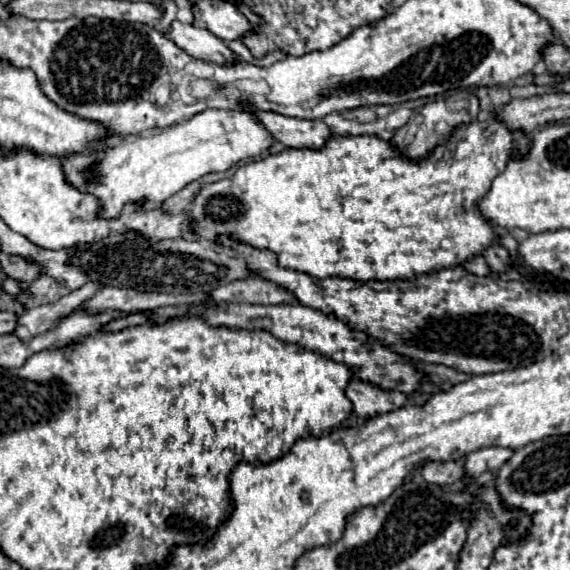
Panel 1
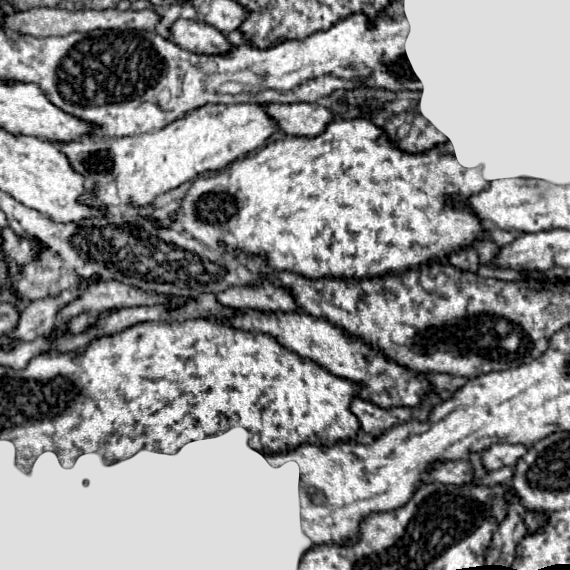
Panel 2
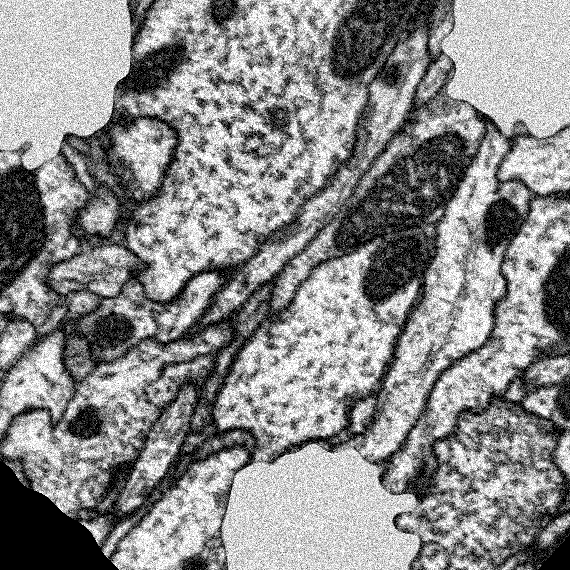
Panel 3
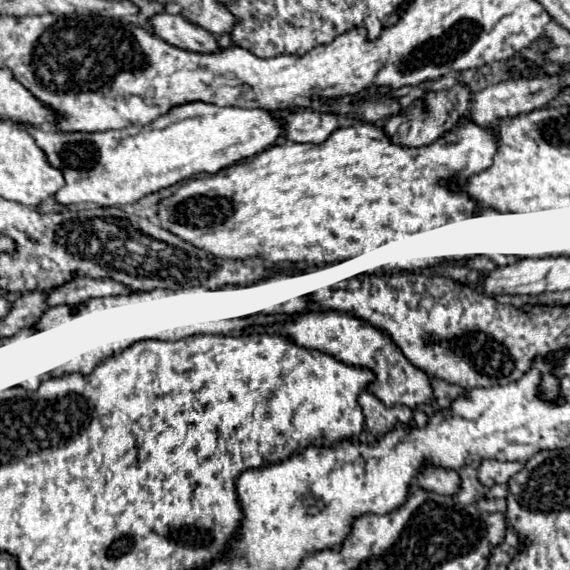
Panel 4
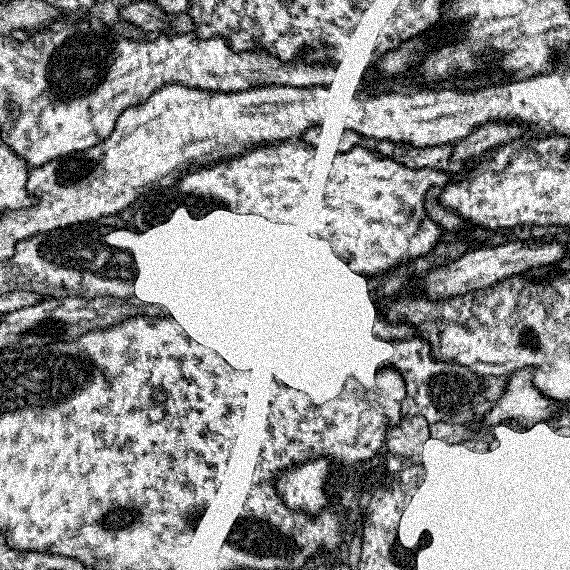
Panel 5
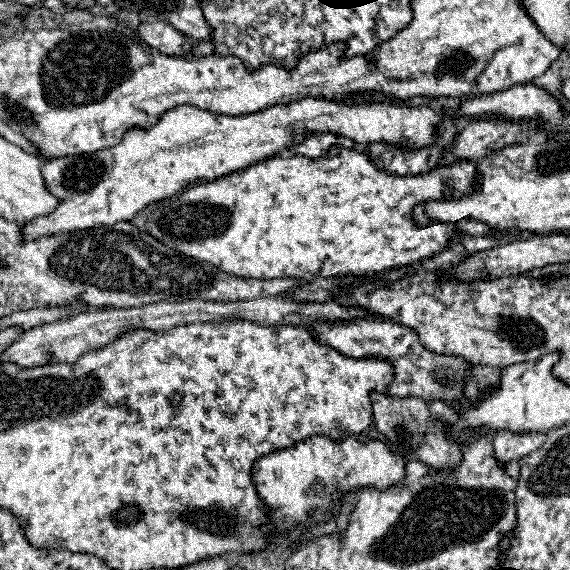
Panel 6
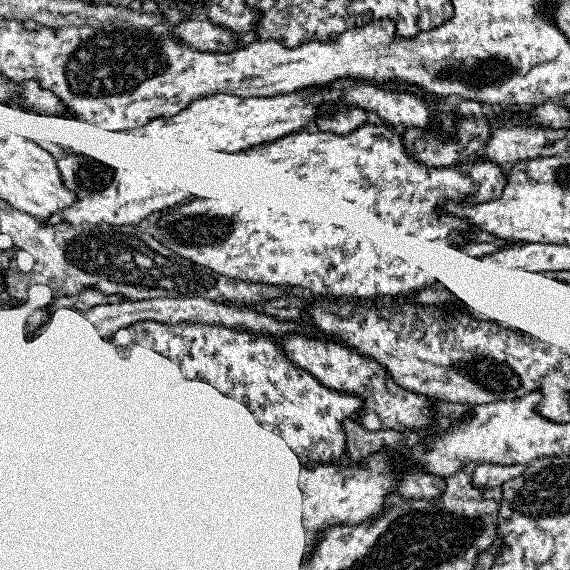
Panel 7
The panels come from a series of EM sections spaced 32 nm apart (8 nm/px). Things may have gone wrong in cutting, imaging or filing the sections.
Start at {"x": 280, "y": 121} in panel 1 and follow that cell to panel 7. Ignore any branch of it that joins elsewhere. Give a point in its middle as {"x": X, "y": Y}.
{"x": 348, "y": 119}

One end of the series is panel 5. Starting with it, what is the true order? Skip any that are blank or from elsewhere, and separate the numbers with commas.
5, 3, 6, 7, 4, 2, 1

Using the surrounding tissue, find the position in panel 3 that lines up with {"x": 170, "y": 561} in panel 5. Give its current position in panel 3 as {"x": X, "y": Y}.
{"x": 158, "y": 11}

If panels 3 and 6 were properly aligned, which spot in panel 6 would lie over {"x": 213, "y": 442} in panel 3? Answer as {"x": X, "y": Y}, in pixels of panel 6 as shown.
{"x": 459, "y": 228}

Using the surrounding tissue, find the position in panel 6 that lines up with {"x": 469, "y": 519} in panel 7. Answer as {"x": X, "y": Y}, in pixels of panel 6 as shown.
{"x": 487, "y": 497}

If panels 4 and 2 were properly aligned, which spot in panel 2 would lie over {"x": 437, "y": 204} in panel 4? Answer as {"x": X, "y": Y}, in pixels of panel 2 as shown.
{"x": 432, "y": 219}

